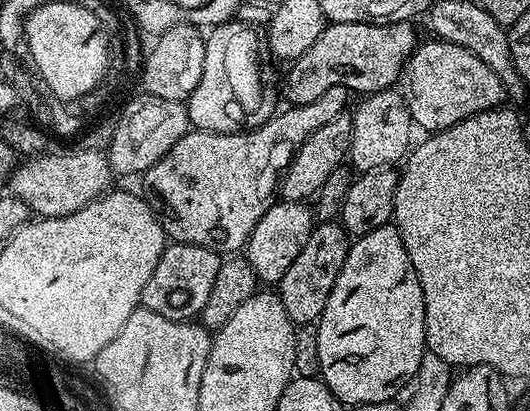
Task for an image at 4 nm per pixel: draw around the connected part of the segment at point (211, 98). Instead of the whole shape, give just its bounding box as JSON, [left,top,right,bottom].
[186,21,264,133]

